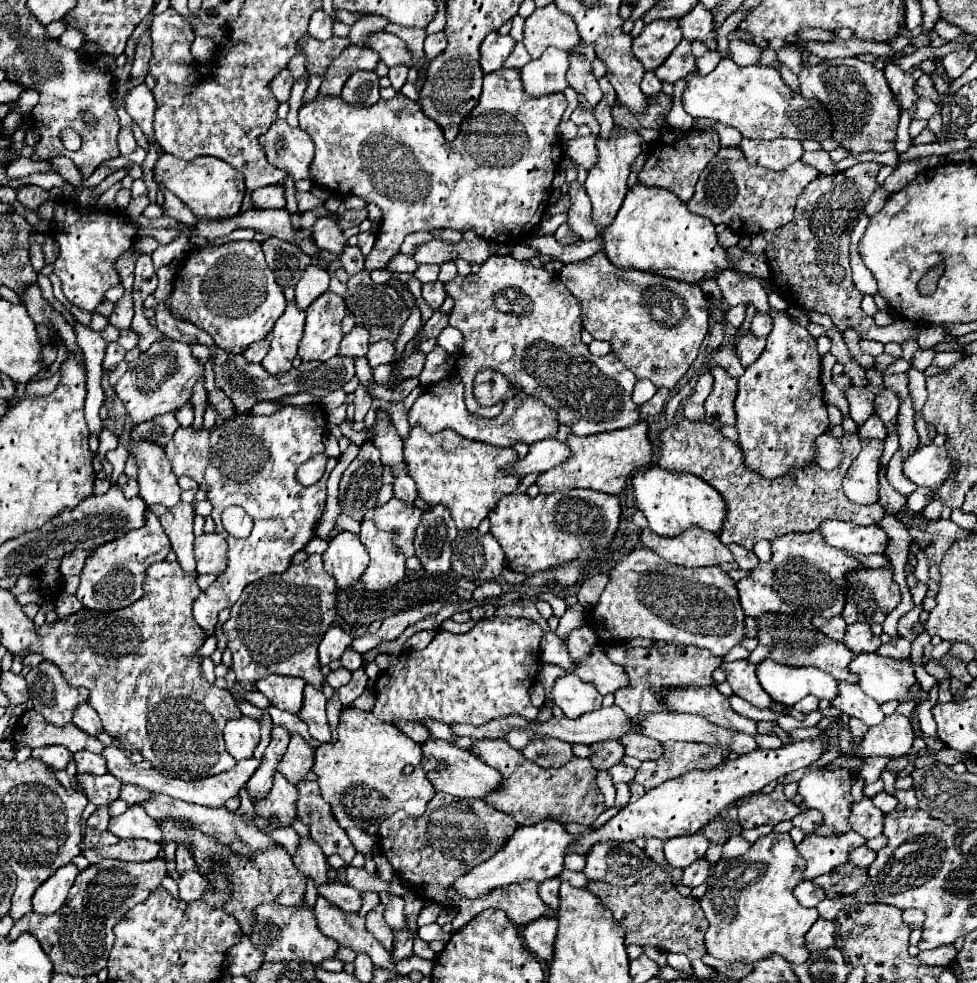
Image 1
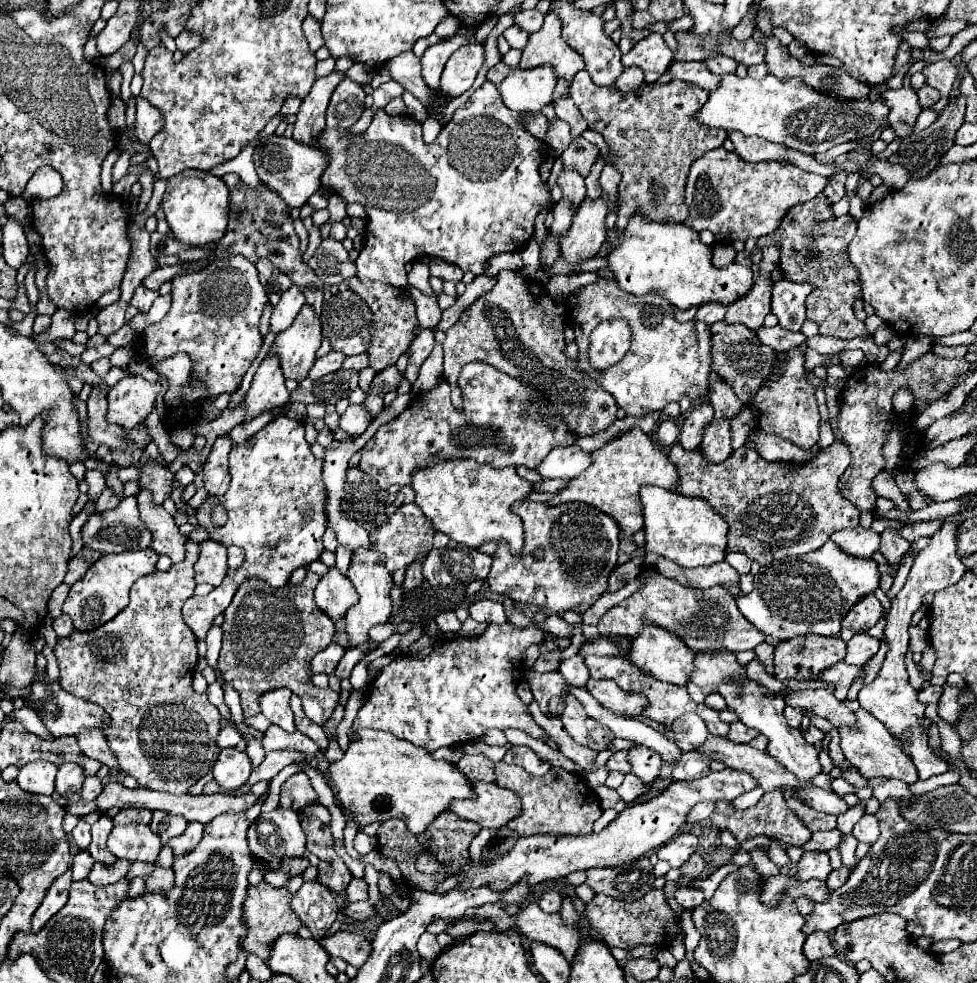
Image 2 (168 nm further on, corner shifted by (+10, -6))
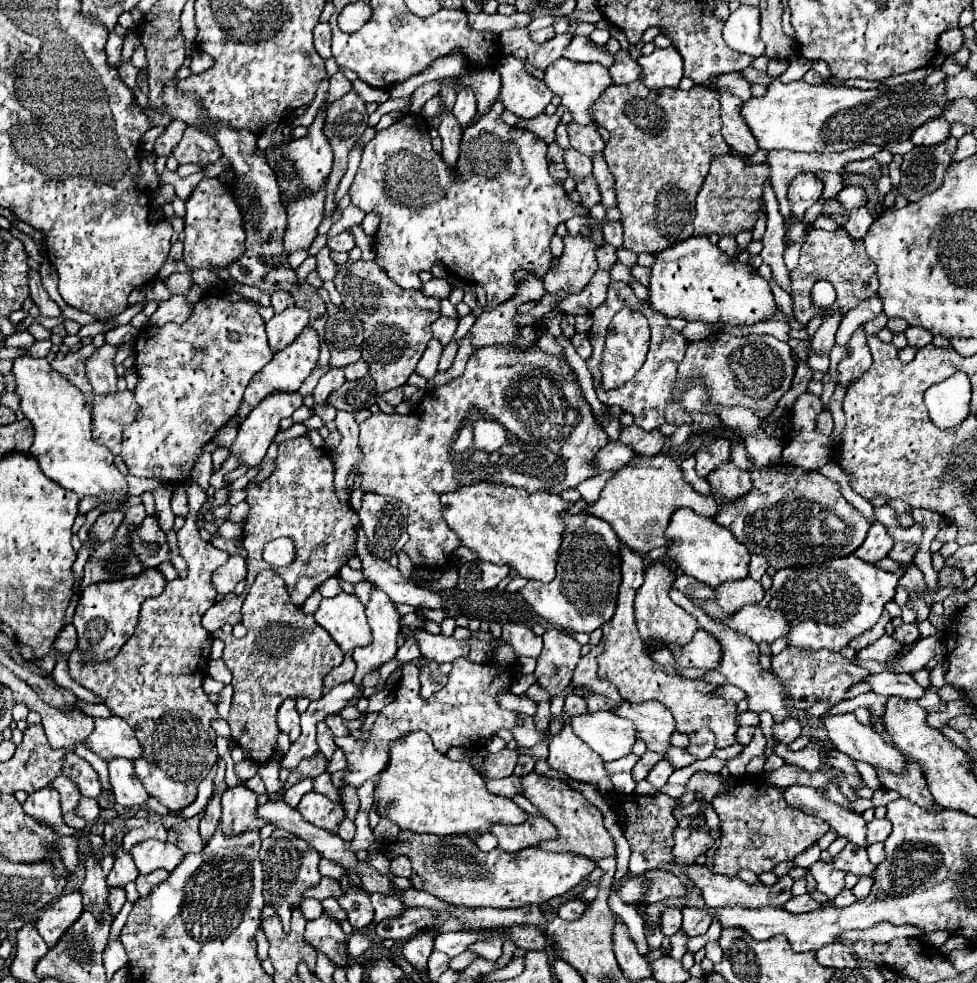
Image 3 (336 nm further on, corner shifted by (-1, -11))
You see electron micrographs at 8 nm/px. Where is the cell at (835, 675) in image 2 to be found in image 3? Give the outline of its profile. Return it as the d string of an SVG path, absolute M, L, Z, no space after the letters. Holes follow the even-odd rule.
M881 672L869 674L863 682L871 686L871 692L883 696L903 696L911 700L919 700L923 696L923 688L913 680L911 674L895 674L895 672Z

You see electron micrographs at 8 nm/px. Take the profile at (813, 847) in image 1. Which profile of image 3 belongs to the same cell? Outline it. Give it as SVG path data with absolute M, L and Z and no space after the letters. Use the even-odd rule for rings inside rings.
M819 860L809 870L817 882L817 890L823 892L829 900L833 900L843 890L843 876L845 874L841 870L835 870L831 864Z

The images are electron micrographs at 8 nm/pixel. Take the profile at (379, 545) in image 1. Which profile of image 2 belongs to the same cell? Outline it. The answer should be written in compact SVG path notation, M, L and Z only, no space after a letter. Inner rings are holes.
M358 549L354 559L352 559L352 565L350 565L350 571L348 571L348 579L352 581L354 589L358 591L360 603L356 607L352 607L348 611L348 615L346 615L348 647L356 647L356 645L368 643L370 641L370 637L368 637L370 627L382 625L390 617L390 611L392 611L390 589L392 589L394 581L392 581L392 575L386 571L384 561L386 561L386 557L378 551L372 551L372 549Z

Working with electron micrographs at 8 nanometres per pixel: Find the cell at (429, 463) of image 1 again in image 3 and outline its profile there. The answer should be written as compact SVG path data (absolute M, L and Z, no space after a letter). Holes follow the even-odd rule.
M473 482L455 492L441 494L443 518L461 538L461 544L477 552L481 560L493 564L511 564L523 578L551 582L555 578L557 550L561 546L563 522L559 514L571 504L545 490L529 494L527 490L497 484Z

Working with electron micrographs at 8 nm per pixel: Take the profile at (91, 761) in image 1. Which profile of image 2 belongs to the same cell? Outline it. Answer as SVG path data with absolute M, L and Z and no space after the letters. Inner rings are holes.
M64 763L58 767L56 775L56 793L66 799L66 805L74 805L78 801L78 793L84 783L84 771L80 765Z

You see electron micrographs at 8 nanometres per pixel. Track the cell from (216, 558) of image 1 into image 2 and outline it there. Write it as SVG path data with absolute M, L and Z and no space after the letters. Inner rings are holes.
M212 539L200 543L200 557L194 565L196 583L208 583L212 587L218 587L226 575L226 569L226 547Z

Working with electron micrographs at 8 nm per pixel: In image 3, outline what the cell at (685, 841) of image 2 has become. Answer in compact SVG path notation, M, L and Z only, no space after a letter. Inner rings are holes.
M677 826L673 836L675 836L673 858L679 868L687 868L687 866L695 864L695 860L713 846L713 838L709 832L685 830L685 828Z

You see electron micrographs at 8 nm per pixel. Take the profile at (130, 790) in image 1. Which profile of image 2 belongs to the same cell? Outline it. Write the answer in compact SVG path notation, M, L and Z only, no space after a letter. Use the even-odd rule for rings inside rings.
M126 809L114 817L114 825L130 825L130 823L148 825L150 821L152 821L152 811L148 811L148 809Z

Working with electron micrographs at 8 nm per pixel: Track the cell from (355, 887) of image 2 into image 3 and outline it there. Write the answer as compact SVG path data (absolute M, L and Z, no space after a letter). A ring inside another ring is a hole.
M371 894L373 910L375 910L375 922L381 922L383 918L395 918L395 914L403 912L405 906L399 898L391 898L385 894Z

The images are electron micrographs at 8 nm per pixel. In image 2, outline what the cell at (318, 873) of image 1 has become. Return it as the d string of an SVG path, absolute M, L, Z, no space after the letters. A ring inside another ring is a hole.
M306 881L300 887L300 891L292 897L290 907L298 915L302 925L310 929L312 939L316 941L330 931L332 923L336 921L336 913L338 913L336 897L326 887L322 887L318 881L314 883Z

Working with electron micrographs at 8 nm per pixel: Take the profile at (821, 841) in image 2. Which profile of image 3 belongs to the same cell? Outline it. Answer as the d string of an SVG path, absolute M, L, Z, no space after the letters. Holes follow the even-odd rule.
M851 842L831 860L831 864L837 870L851 872L851 874L857 874L857 876L861 876L861 874L873 876L873 870L875 870L875 866L867 858L865 846L855 846Z

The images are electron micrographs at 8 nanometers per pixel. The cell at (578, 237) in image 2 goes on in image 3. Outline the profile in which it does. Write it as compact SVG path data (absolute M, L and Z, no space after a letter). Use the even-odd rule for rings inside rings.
M591 236L563 237L564 249L559 268L543 276L545 290L555 294L559 290L579 292L597 272L597 250L599 246Z

